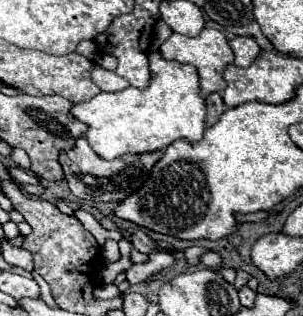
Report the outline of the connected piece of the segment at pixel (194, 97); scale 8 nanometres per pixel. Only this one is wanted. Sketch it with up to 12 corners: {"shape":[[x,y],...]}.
{"shape":[[149,54],[151,82],[99,92],[71,114],[103,160],[199,142],[191,64]]}

